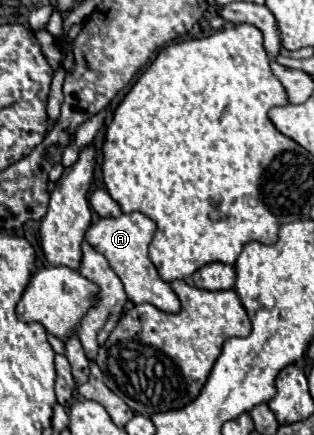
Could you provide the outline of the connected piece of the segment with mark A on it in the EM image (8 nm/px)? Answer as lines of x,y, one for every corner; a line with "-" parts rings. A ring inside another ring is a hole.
132,212
132,214
122,214
118,218
100,218
94,226
88,228
86,240
94,250
98,250
108,260
110,268
122,280
124,290
134,304
148,302
160,308
162,312
176,314
180,312
180,300
172,290
172,286
160,278
158,270
148,258
148,246
152,242
154,232
156,232
156,224
148,216
140,212

